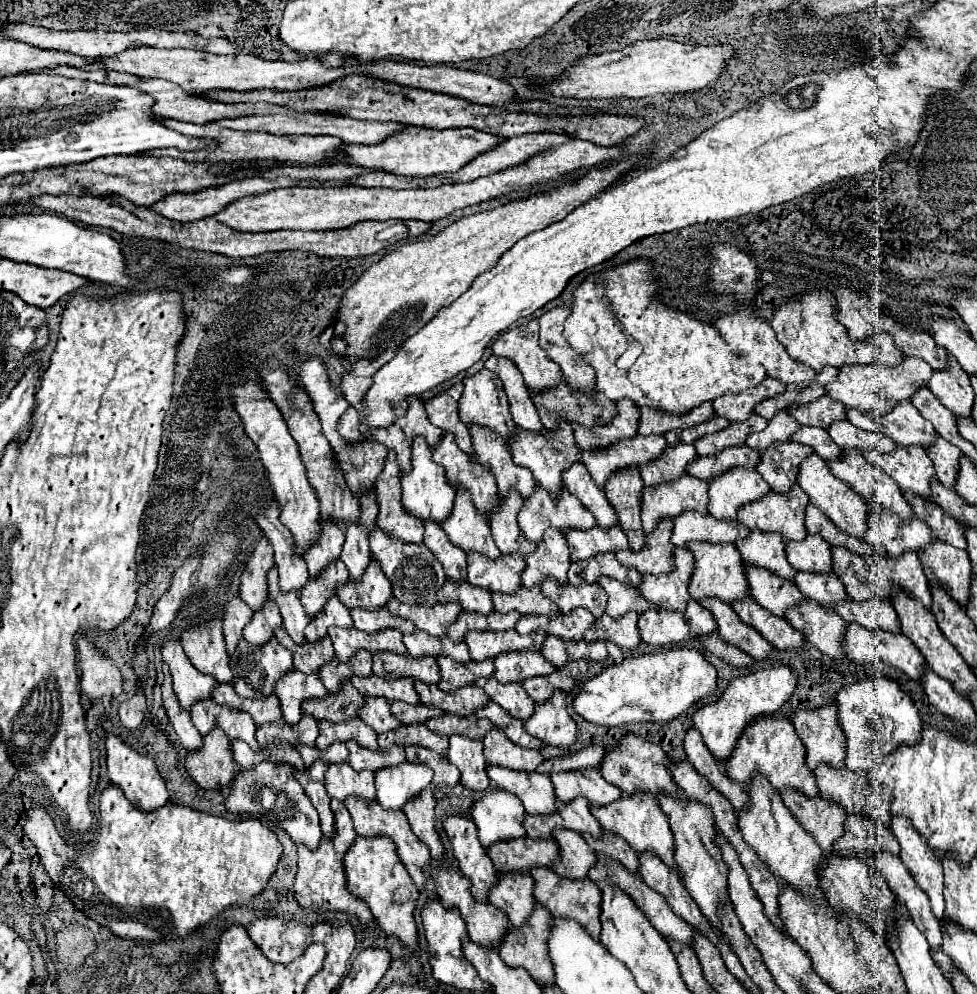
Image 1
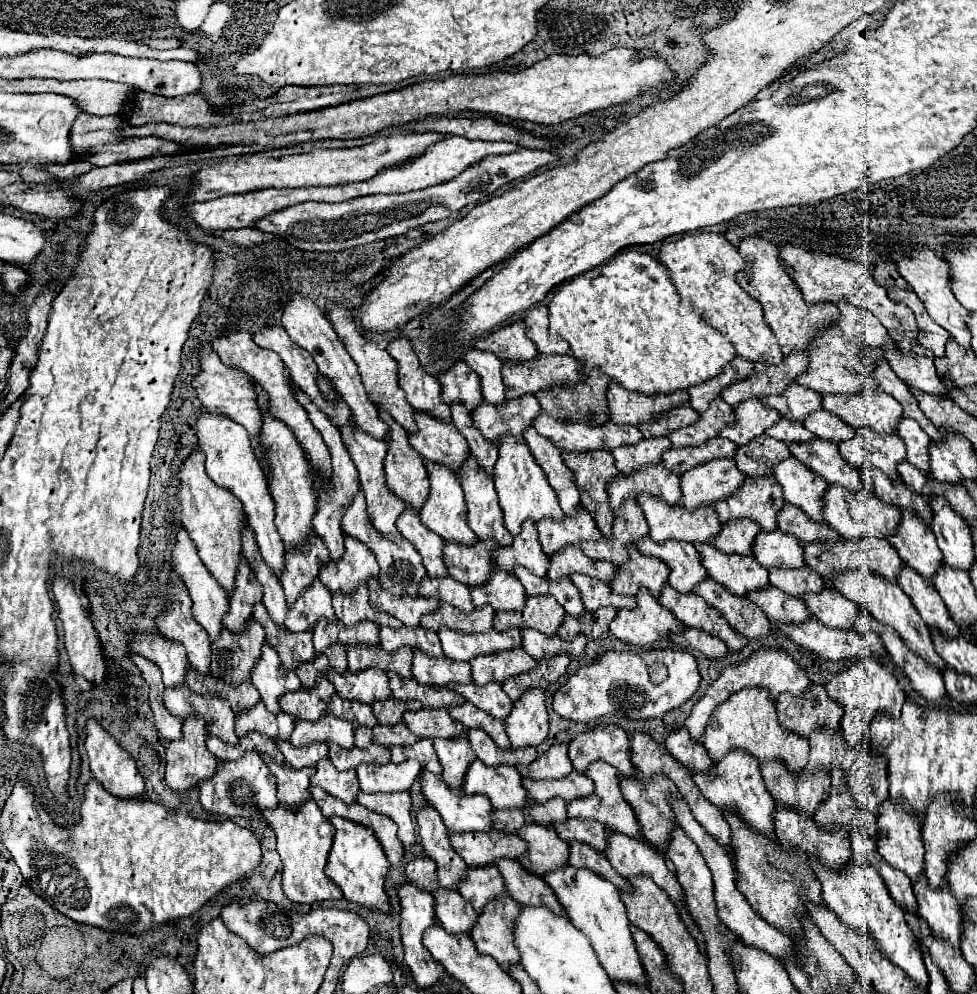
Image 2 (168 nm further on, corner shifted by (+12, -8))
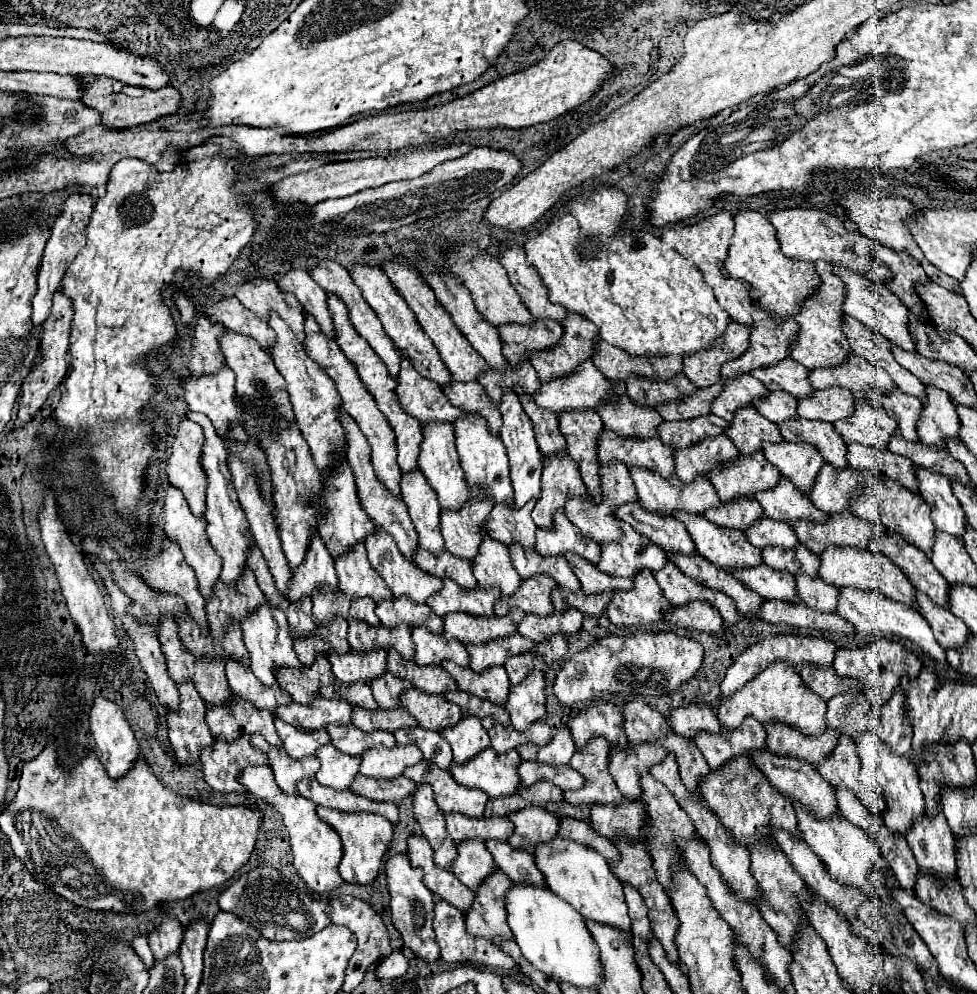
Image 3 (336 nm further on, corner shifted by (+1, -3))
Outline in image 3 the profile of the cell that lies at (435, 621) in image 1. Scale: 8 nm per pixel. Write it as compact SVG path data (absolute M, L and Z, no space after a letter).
M375 527L375 533L369 535L369 539L365 539L365 545L367 545L367 553L369 553L371 565L373 565L375 571L387 581L387 585L389 585L389 589L393 591L395 597L407 595L407 597L413 599L415 603L425 603L425 599L427 599L429 595L433 595L433 593L437 593L437 591L441 589L441 579L435 577L435 575L429 575L429 573L421 571L419 567L415 567L415 563L413 563L411 559L403 557L401 551L397 549L395 539L393 539L387 531Z

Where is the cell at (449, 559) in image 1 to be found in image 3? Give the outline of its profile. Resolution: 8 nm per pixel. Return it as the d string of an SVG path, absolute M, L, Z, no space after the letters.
M415 469L401 473L401 499L409 509L415 531L419 535L419 545L425 551L443 551L443 539L439 531L439 513L441 505L433 487L427 483L425 475Z

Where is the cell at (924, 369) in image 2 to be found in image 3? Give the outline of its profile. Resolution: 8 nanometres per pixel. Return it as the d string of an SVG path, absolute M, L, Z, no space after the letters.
M833 263L833 273L845 283L845 299L843 299L843 311L855 319L859 319L861 323L865 323L865 327L869 331L877 331L883 337L887 337L891 343L905 347L907 351L915 351L915 343L913 337L909 335L909 325L907 325L907 315L909 309L899 301L897 295L893 295L883 283L875 283L869 281L865 277L861 277L859 273L845 269L837 263Z

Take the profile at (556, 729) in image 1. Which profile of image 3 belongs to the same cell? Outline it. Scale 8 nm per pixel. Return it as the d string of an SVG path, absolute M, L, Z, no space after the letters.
M531 671L525 681L511 687L505 709L511 715L511 725L525 731L533 721L543 719L545 711L545 677L541 671Z

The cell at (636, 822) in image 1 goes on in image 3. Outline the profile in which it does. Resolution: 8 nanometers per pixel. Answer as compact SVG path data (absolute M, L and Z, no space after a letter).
M593 737L585 747L577 749L569 765L585 777L585 783L577 791L565 791L565 801L571 805L593 803L621 803L623 795L617 791L613 777L607 771L609 743L603 737Z

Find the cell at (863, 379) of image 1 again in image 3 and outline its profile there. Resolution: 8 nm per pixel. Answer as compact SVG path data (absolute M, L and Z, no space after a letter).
M815 261L813 265L815 265L815 271L821 279L821 285L815 289L815 293L809 299L805 299L801 311L793 315L793 319L799 323L799 333L789 343L789 355L807 369L839 365L839 363L843 363L843 359L847 359L847 353L851 351L849 343L841 331L841 323L843 323L841 299L845 297L845 289L841 285L841 279L837 279L837 275L833 275L829 263Z

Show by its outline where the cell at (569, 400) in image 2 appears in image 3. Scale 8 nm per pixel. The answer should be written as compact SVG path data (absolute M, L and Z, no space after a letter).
M567 311L561 341L549 351L533 351L531 365L535 367L541 383L569 375L579 363L593 357L593 341L599 335L597 327L583 315Z

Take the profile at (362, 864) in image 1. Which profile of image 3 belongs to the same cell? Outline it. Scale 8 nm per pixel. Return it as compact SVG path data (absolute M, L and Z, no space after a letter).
M317 807L317 815L321 821L331 825L343 841L343 859L339 865L341 877L347 883L361 883L361 885L373 883L379 873L381 859L387 851L387 845L393 837L391 821L375 813L343 813L337 809L327 809L327 807Z

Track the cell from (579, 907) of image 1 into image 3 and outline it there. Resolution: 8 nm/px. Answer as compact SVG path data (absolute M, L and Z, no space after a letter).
M493 839L485 841L485 847L491 851L495 865L507 873L513 883L533 883L545 887L543 873L537 869L535 857L529 851L513 849L509 843L497 843Z

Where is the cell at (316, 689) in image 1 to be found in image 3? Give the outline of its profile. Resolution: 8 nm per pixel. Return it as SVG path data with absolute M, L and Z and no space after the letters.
M263 603L261 607L257 607L257 611L253 611L241 621L241 629L243 629L245 647L251 659L251 671L265 687L271 687L275 683L277 667L301 667L301 661L293 651L293 639L289 635L285 613L279 607L273 607L271 603Z

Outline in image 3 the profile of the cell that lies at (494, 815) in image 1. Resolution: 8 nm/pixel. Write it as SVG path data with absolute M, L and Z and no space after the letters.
M423 759L419 765L407 767L403 775L407 779L415 781L417 785L421 781L429 783L433 787L435 803L439 805L439 809L443 813L463 813L469 817L483 815L483 809L485 809L485 803L489 797L483 791L459 785L451 777L449 771L439 769L435 763L429 763L427 759Z

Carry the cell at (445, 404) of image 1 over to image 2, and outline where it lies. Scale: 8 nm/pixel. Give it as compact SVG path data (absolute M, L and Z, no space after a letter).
M398 338L386 346L390 356L398 362L398 382L406 394L408 404L416 412L424 412L444 424L452 424L450 406L442 404L442 386L438 378L428 376L422 368L418 358L412 352L412 346L406 338Z

